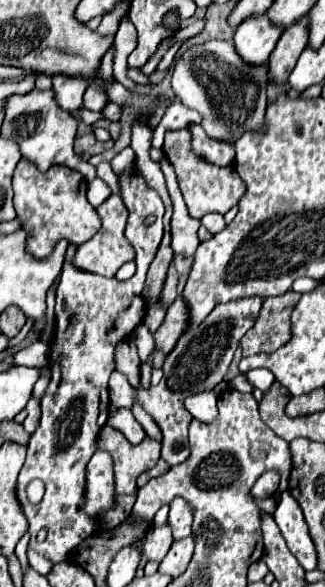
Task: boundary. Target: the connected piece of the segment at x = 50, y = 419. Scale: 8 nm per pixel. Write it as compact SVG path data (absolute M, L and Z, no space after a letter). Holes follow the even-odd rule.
M129 166L121 174L121 198L129 210L125 234L135 248L137 272L123 282L117 278L81 272L81 268L73 264L77 246L69 244L57 286L57 324L55 338L51 342L51 384L41 400L41 422L31 434L27 460L17 478L17 500L29 522L29 548L37 550L53 564L69 560L69 552L73 552L73 548L77 548L77 544L89 538L97 528L97 522L83 512L85 466L97 448L97 434L105 426L109 414L107 380L115 370L115 344L131 336L143 320L145 302L141 300L141 290L149 262L163 238L163 202L133 170L135 168ZM147 216L155 216L157 220L147 226ZM35 478L45 484L45 496L37 506L31 506L25 496L25 488ZM39 530L47 532L43 542L37 542Z

